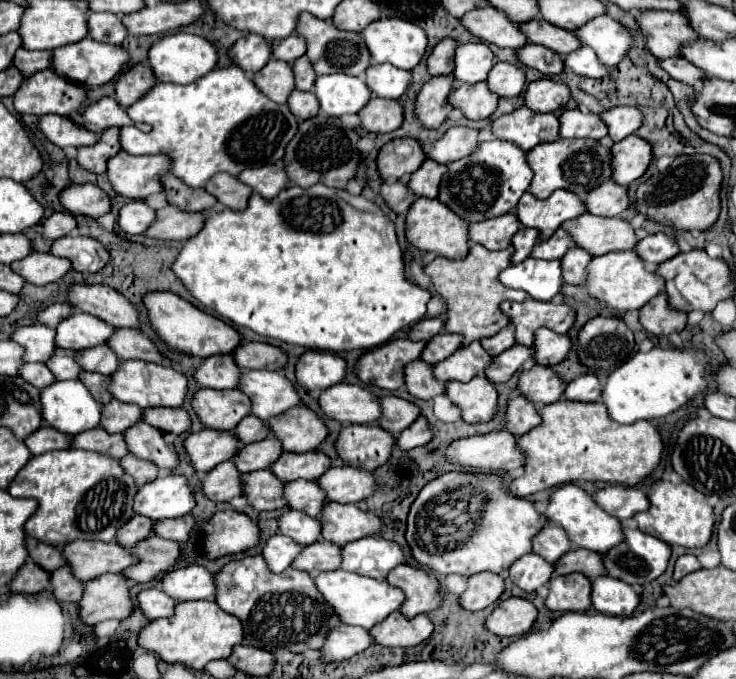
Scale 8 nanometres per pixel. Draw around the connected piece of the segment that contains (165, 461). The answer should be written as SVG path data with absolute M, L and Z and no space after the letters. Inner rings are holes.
M141 421L129 427L123 435L127 435L129 451L141 459L153 461L161 469L175 469L179 465L179 455L173 445L165 443L163 431Z

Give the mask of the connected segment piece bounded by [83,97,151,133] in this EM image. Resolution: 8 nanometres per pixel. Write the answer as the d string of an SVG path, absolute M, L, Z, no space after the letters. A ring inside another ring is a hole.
M103 97L97 103L91 103L85 111L83 111L83 125L87 129L91 129L93 133L101 133L109 127L125 127L125 125L135 125L141 131L149 131L149 125L143 123L135 123L129 115L127 109L121 107L117 103L117 99L113 97Z

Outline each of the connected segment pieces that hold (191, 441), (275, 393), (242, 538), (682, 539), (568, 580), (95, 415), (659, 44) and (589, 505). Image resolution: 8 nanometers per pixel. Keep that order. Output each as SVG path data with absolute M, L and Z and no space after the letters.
M201 429L185 439L185 449L193 467L199 473L207 473L223 461L235 459L239 453L239 439L229 431Z
M245 371L241 375L239 389L249 395L253 403L253 415L269 421L275 415L289 411L301 403L295 385L275 371Z
M217 511L205 525L205 555L217 559L223 555L243 553L259 545L259 525L245 513Z
M657 481L649 491L649 501L651 507L645 513L633 515L641 531L665 541L667 545L681 545L689 549L705 547L711 541L713 525L715 525L713 507L707 503L705 495L695 491L691 485L687 483L673 485L669 481Z
M583 573L553 575L545 605L551 611L589 611L591 609L591 581Z
M79 379L57 381L41 391L41 415L45 425L67 435L79 435L99 427L101 413L103 405Z
M645 11L637 17L637 21L645 33L649 51L653 51L657 59L679 57L685 45L701 39L683 13Z
M563 485L563 487L559 487L551 495L551 503L549 503L547 511L545 511L545 517L551 519L553 523L561 525L569 533L573 547L585 547L589 551L607 553L615 545L623 543L623 527L621 527L621 521L617 517L609 515L607 511L603 511L597 505L595 497L589 495L585 489L581 489L577 485Z

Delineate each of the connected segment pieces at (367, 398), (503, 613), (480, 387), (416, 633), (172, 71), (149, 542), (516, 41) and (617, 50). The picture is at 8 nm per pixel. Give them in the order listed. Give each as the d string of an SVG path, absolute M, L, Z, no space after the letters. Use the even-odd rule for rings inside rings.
M339 383L319 395L319 405L327 417L341 423L375 423L383 409L377 395L361 385Z
M509 597L497 605L487 619L487 629L499 637L521 637L531 631L537 621L537 609L531 601Z
M477 375L469 383L449 381L445 395L461 409L467 423L491 421L499 409L499 391L485 375Z
M401 611L391 613L383 623L371 629L373 639L385 647L411 647L419 645L433 633L433 623L427 615L407 619Z
M173 33L157 41L149 49L149 65L159 81L169 81L169 83L179 83L179 85L189 85L201 77L205 77L209 71L215 69L219 61L217 49L213 43L199 35L189 35L189 33Z
M149 535L147 539L139 541L139 545L131 547L131 551L139 555L139 563L123 573L137 583L149 583L161 573L167 573L175 567L175 563L181 559L181 549L183 547L177 541L167 541L159 535Z
M483 7L479 11L469 11L461 23L479 39L493 43L497 47L521 49L529 43L527 35L519 29L515 21L511 21L503 11L495 7Z
M609 15L591 19L591 23L585 23L585 27L581 27L575 35L583 45L589 45L609 67L619 65L635 43L633 33Z

